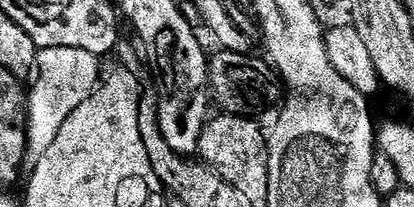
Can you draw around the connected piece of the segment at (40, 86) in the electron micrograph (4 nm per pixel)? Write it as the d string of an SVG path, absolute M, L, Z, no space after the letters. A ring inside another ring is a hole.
M41 47L36 56L36 70L34 80L36 84L30 87L28 97L28 144L27 144L27 162L34 165L54 145L54 137L58 137L58 129L66 125L66 117L90 97L90 93L96 87L98 82L98 70L96 71L95 62L90 61L86 49L74 49L73 47Z

